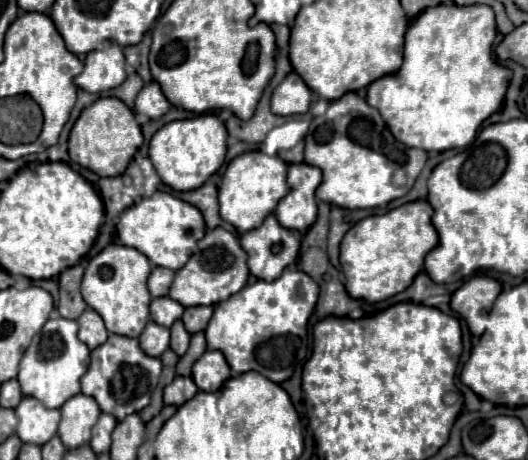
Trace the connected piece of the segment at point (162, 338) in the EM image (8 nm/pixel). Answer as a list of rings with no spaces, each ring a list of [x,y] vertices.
[[[148,322],[146,328],[144,328],[144,332],[140,334],[140,344],[142,344],[142,350],[148,356],[158,358],[170,346],[170,330],[164,328],[164,326],[160,326],[160,324]]]

